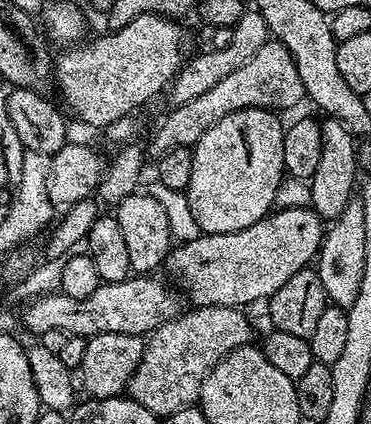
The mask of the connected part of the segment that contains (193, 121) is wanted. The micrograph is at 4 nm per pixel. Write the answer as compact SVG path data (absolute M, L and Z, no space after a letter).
M269 39L262 47L262 51L258 51L258 55L254 55L254 59L250 59L250 63L242 63L242 67L238 67L238 71L230 71L230 75L226 75L224 79L214 83L214 87L210 87L202 95L198 95L198 99L190 99L190 103L169 108L170 111L165 115L164 122L157 127L152 142L147 142L146 149L151 156L153 153L153 158L159 159L170 149L195 147L198 139L202 139L202 135L206 135L206 131L210 127L214 127L214 123L218 123L218 119L226 119L226 115L230 115L234 111L243 109L281 111L280 109L292 109L299 101L303 102L304 100L302 78L298 75L298 67L294 67L294 59L290 55L290 51L286 51L286 47L280 41Z

